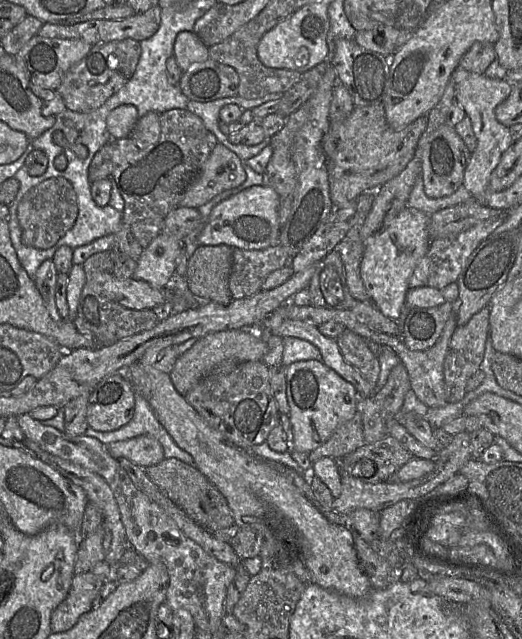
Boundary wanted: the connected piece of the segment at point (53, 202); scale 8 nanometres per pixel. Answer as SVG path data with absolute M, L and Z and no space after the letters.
M54 177L30 189L22 198L17 218L21 240L26 246L46 250L56 245L75 224L78 216L77 195L72 184L64 177Z

